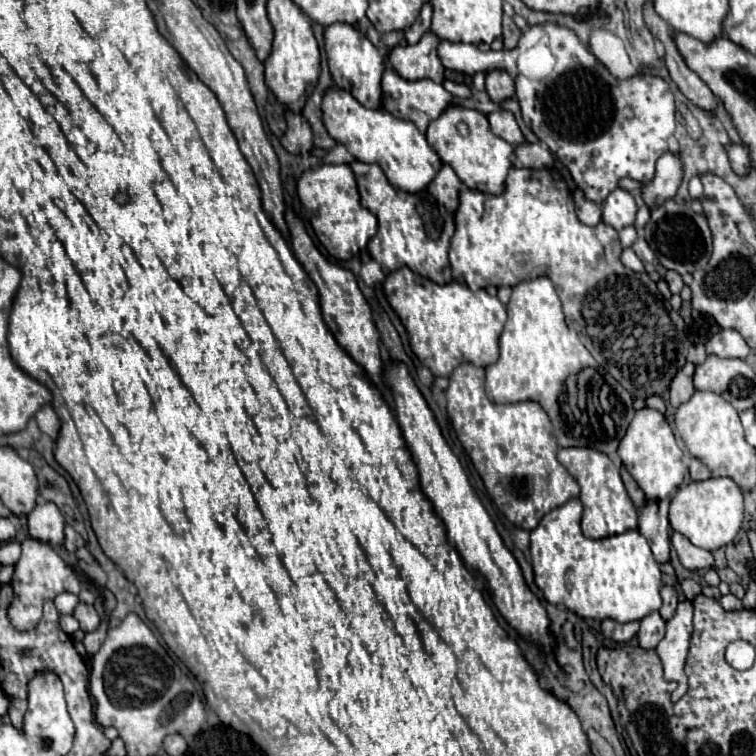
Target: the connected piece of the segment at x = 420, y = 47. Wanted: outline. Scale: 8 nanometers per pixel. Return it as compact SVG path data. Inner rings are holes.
M427 32L421 38L421 42L413 46L393 48L389 54L389 64L405 80L429 78L435 82L443 82L445 68L437 56L437 46L439 46L439 38L433 32Z

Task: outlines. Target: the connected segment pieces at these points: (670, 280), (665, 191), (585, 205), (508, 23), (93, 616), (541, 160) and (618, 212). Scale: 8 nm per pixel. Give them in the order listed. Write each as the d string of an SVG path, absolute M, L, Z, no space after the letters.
M669 270L669 272L667 272L665 280L667 280L667 284L669 284L669 290L671 290L673 294L679 294L679 292L681 292L681 288L685 286L685 282L681 280L681 276L679 276L677 272L673 272L673 270Z
M665 152L657 160L657 172L653 182L645 184L643 188L643 200L649 208L655 208L657 204L673 198L677 194L677 188L683 180L683 166L681 166L681 154L679 152Z
M575 192L575 206L577 206L577 218L587 226L597 226L601 222L601 206L587 200L581 192Z
M505 14L503 16L503 42L505 42L505 50L511 50L511 48L517 46L519 34L521 34L521 30L515 26L513 18Z
M79 602L73 616L77 618L79 626L83 632L93 632L97 626L99 626L99 614L95 612L95 608L91 604L85 604L85 602Z
M521 142L521 144L517 144L515 146L515 156L517 156L517 162L521 166L527 166L527 168L553 166L551 150L547 146L543 146L541 142L535 142L535 144Z
M617 188L613 194L607 196L603 202L603 222L613 226L615 230L621 230L625 226L631 226L635 222L637 214L637 204L631 192Z

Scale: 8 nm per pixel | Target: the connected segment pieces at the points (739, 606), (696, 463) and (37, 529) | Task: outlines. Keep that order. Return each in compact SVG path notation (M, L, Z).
M727 594L727 596L721 596L721 600L719 600L719 604L725 608L725 610L743 610L745 606L743 606L743 600L741 598L737 598L737 596L733 596L733 594Z
M693 458L689 462L689 472L691 472L691 480L707 480L711 476L711 472L705 468L705 464L697 458Z
M43 502L37 504L29 514L27 514L27 528L31 538L41 540L49 546L59 546L63 544L63 514L53 502Z

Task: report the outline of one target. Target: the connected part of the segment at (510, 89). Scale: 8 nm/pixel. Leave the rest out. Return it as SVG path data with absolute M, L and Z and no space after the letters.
M491 70L487 74L485 90L493 102L503 102L515 94L515 82L505 70Z

